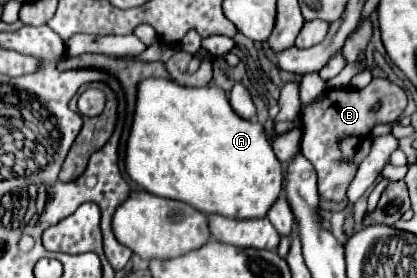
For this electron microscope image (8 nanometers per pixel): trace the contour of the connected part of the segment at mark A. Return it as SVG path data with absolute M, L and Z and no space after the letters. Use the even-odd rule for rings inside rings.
M144 79L138 85L138 103L126 147L126 173L148 193L184 201L204 215L216 213L230 219L266 217L282 191L282 165L258 121L240 119L218 87L182 87L168 79Z

